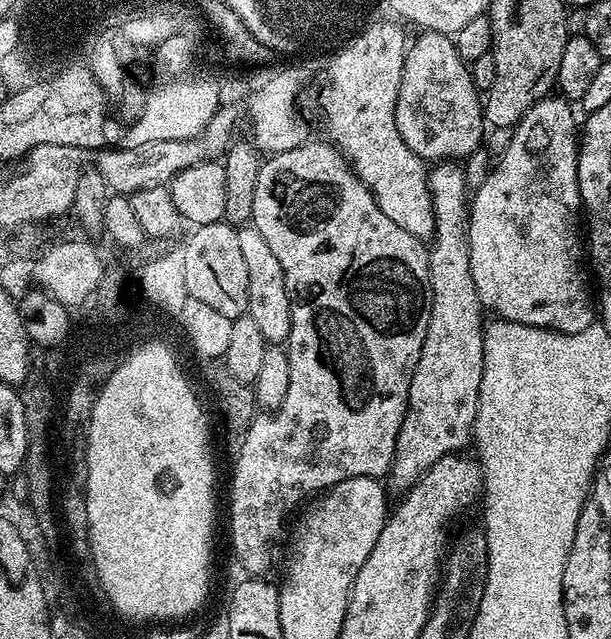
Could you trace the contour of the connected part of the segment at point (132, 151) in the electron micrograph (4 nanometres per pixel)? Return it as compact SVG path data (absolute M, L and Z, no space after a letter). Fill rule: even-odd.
M221 106L211 117L210 123L196 137L186 140L148 140L147 143L122 149L100 149L95 153L95 169L108 181L109 191L120 196L133 194L151 186L168 186L172 177L194 163L206 162L223 155L233 141L232 129L236 126L236 114Z

